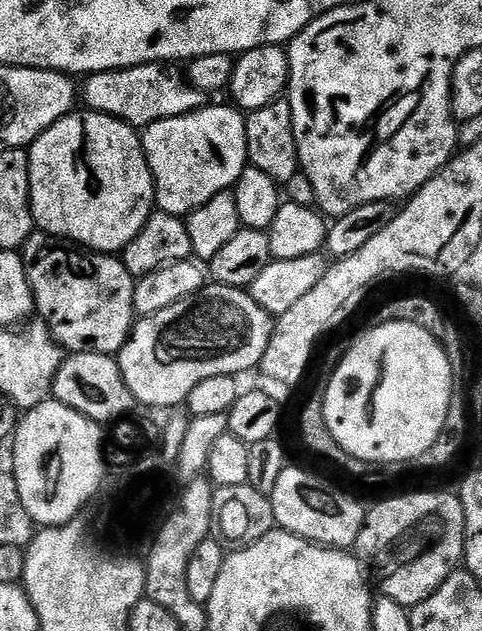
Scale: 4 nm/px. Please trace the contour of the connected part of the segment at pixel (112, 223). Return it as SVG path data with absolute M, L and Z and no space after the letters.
M75 111L64 119L60 119L52 127L48 127L48 131L44 131L44 135L37 137L33 145L29 146L30 209L34 213L35 226L51 238L65 239L67 242L75 241L76 244L83 245L83 247L78 247L86 251L93 251L98 255L118 255L121 254L128 243L132 243L132 239L136 239L136 235L140 235L144 223L150 218L151 213L155 212L154 176L148 167L148 159L146 158L146 152L142 146L139 130L135 129L133 125L124 123L120 119L109 117L107 113L86 111L82 112L82 114L81 112L82 111Z

